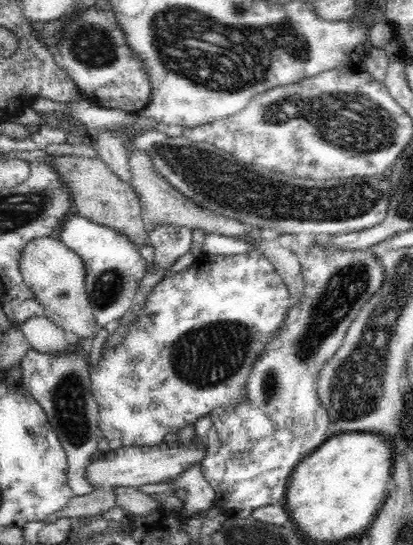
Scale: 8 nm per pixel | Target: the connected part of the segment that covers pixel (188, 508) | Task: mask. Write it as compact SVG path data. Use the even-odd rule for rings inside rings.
M198 462L188 466L188 469L185 469L172 483L147 483L137 488L150 495L161 492L172 493L178 489L185 489L187 496L181 509L185 517L206 514L214 507L215 491L208 480L204 478L201 464L198 464Z

